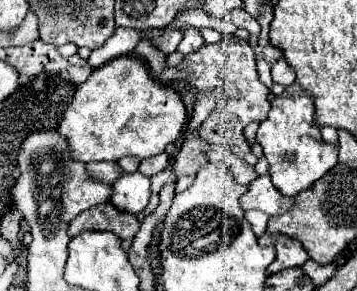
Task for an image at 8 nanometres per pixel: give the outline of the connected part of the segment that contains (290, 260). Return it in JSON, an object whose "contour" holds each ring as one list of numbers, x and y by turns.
{"contour":[[264,235,260,239,264,245,274,245,276,247,276,259,272,261,272,265,268,267,268,273,278,273,282,269,290,269,290,267,302,267,310,255,306,253,306,249,302,249,300,241,294,241,292,237,282,237,282,235]]}

